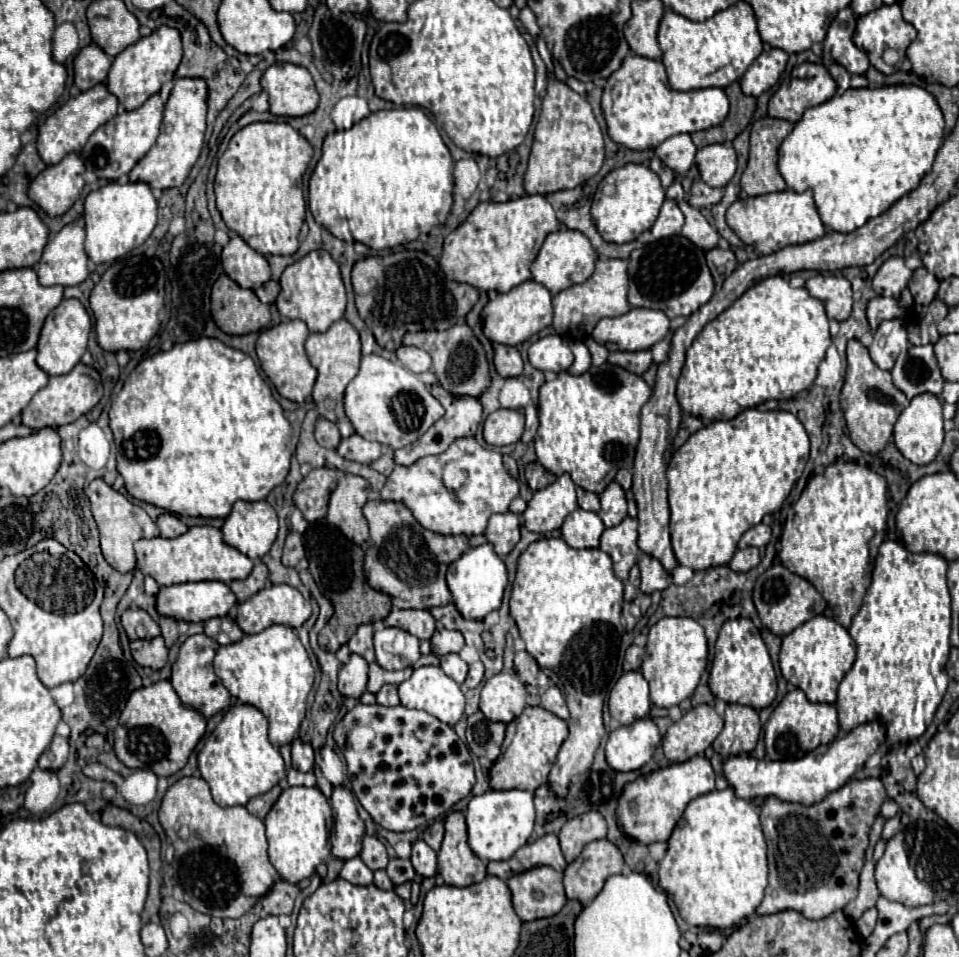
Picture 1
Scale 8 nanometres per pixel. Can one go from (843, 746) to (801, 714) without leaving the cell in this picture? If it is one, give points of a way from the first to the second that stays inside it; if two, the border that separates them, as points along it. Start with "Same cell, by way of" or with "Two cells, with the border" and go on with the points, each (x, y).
Two cells, with the border (767, 759), (772, 761), (801, 759), (814, 751), (814, 749), (820, 747), (820, 745), (827, 745), (834, 741), (834, 739), (837, 739), (842, 731)

